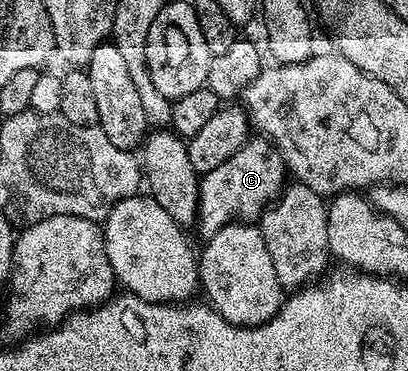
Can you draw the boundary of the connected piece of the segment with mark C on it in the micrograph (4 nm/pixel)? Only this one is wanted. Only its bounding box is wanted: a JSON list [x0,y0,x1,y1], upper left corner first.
[195,136,287,240]

